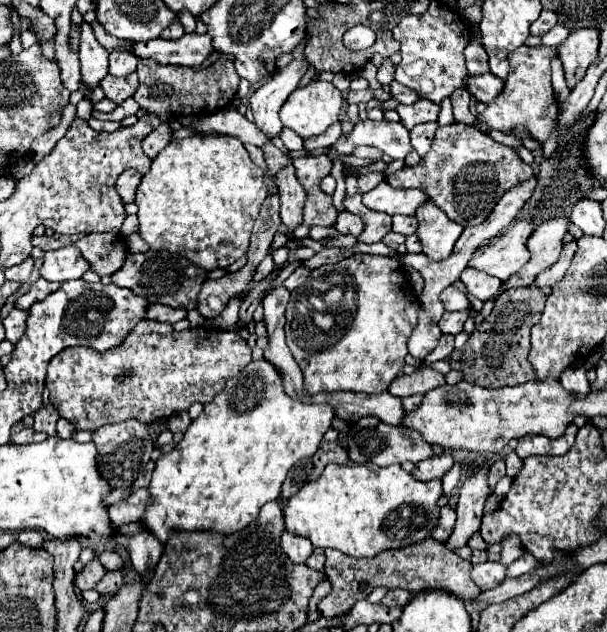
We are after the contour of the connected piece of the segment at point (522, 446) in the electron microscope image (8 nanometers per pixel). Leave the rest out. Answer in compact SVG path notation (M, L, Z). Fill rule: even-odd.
M570 423L570 427L566 427L564 435L558 439L546 439L542 435L526 435L526 439L518 439L516 453L520 459L526 459L530 455L564 455L572 447L576 431L578 427Z

